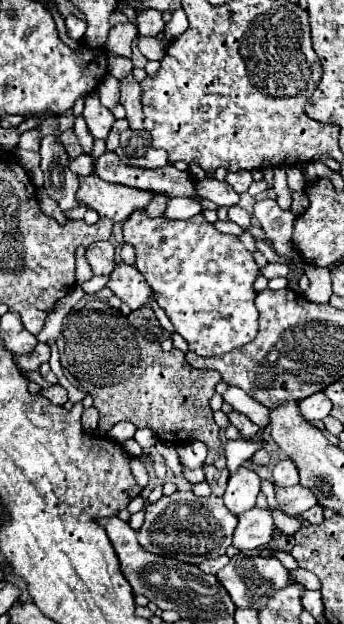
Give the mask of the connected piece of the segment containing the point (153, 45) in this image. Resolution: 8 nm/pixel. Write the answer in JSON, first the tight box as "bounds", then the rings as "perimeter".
{"bounds":[138,37,168,61],"perimeter":[[[138,37],[138,47],[140,47],[140,51],[142,51],[142,55],[146,57],[146,59],[156,59],[156,61],[160,61],[162,57],[164,57],[164,53],[166,53],[166,47],[168,47],[168,41],[158,41],[156,37],[154,39],[144,39],[144,37]]]}

